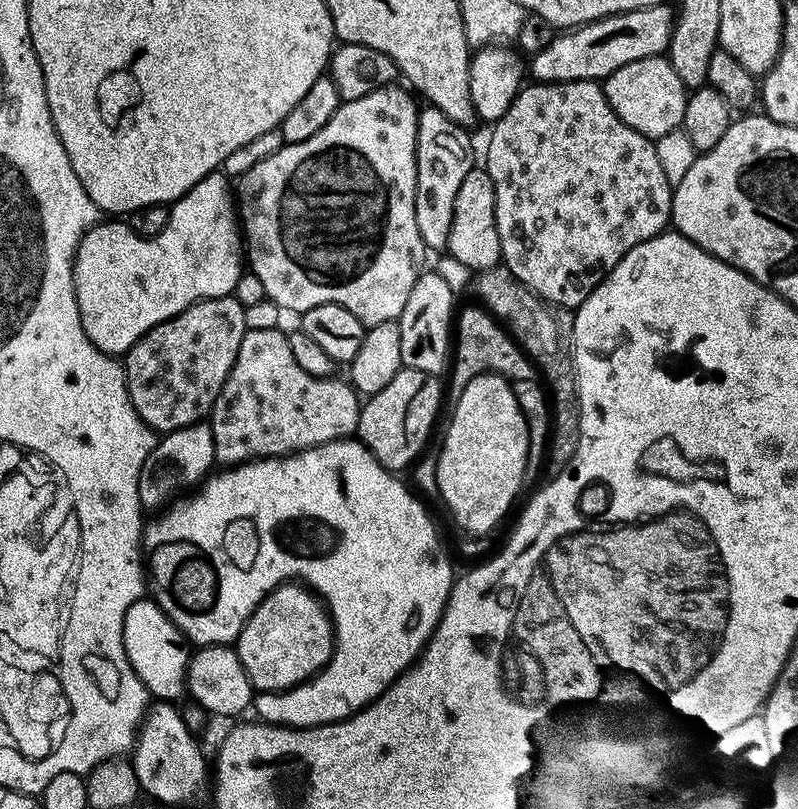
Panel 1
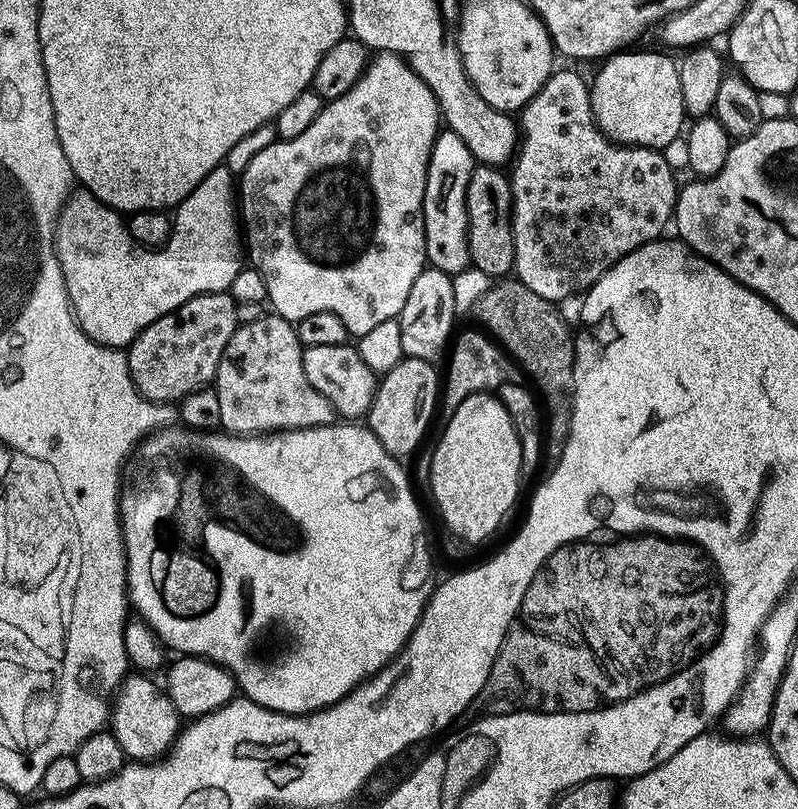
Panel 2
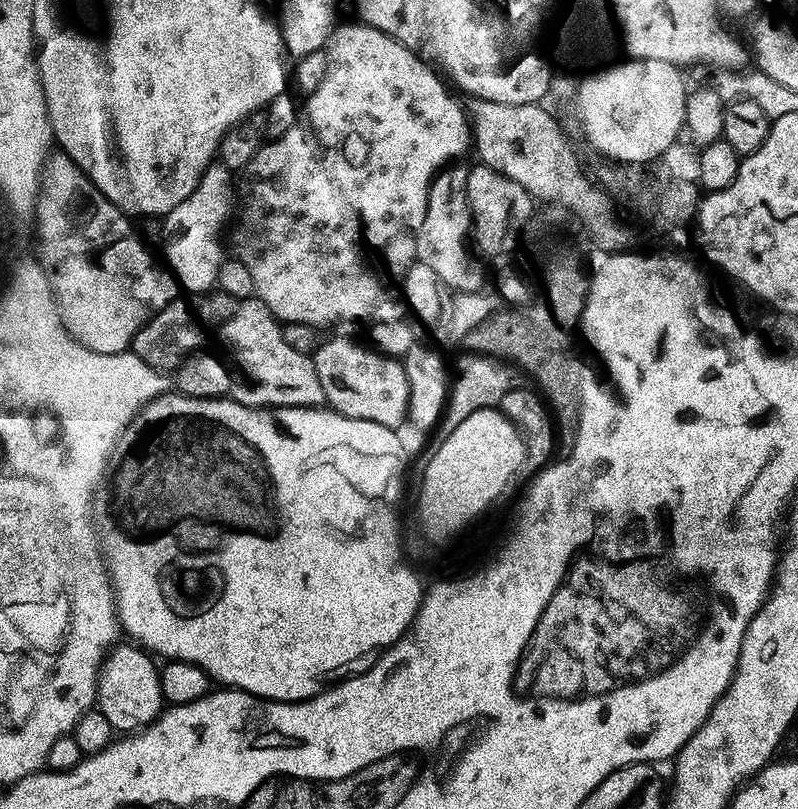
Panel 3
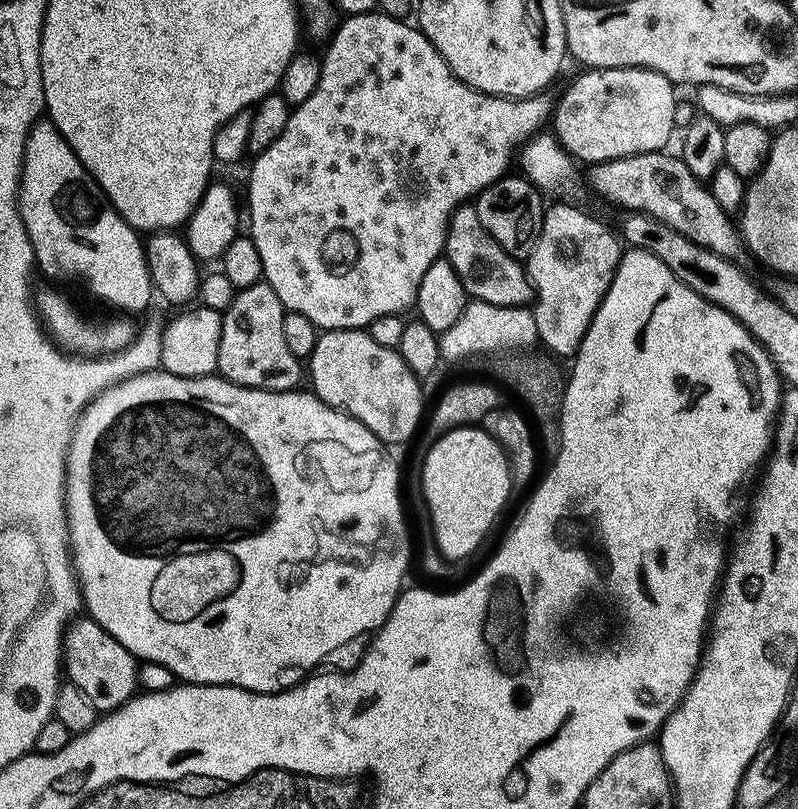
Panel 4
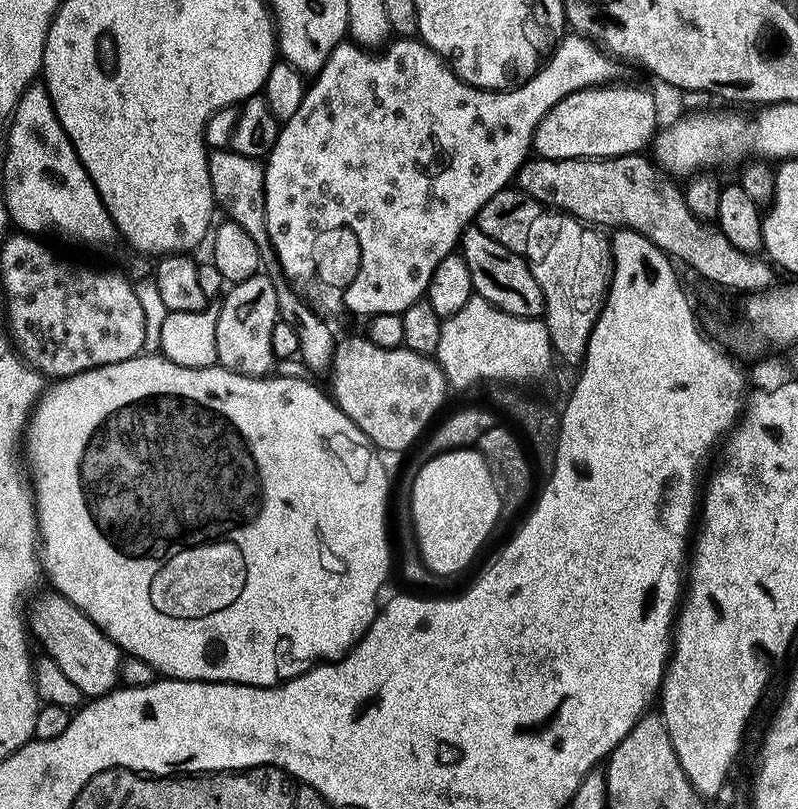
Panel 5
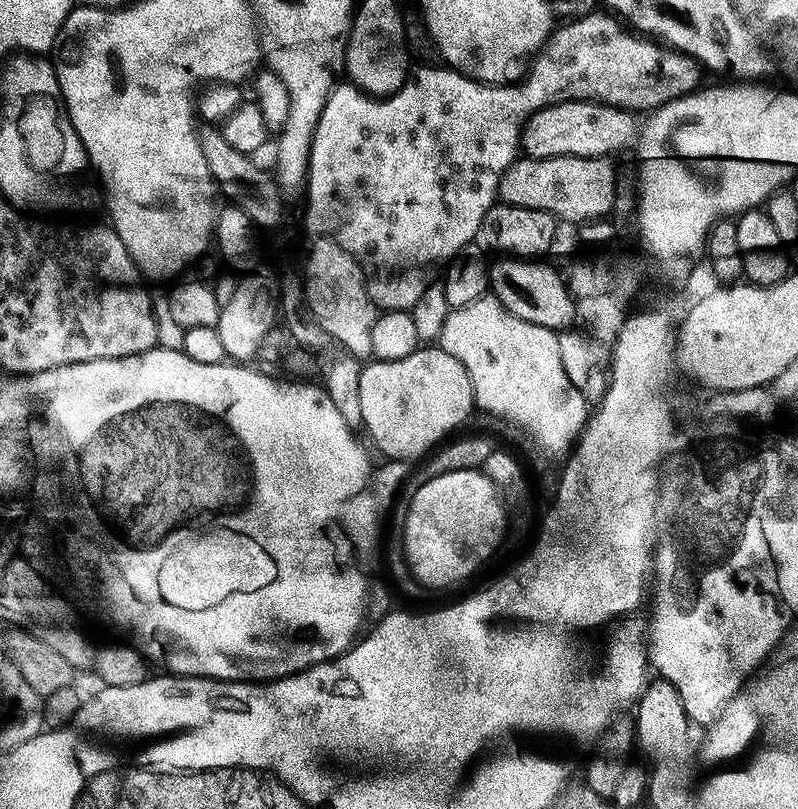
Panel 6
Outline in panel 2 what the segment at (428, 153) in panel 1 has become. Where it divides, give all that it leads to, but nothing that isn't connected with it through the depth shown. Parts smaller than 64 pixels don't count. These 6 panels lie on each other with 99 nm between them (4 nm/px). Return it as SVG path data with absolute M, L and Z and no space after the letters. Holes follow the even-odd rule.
M441 130L436 135L426 170L423 240L426 242L427 263L449 274L461 272L470 264L466 186L470 182L470 174L476 169L477 163L478 161L470 154L466 142L462 142L458 134Z

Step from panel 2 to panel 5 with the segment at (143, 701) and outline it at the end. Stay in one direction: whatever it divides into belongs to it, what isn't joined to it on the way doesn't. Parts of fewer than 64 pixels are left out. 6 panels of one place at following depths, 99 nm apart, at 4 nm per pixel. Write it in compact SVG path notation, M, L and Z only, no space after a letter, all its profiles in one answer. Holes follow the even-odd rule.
M55 590L47 591L44 593L41 591L27 605L26 621L31 635L33 637L36 635L37 642L44 647L41 649L51 660L58 662L66 678L70 678L70 682L78 686L81 697L105 696L107 692L117 687L120 680L122 663L120 647L85 612L78 610L74 602L70 602Z

